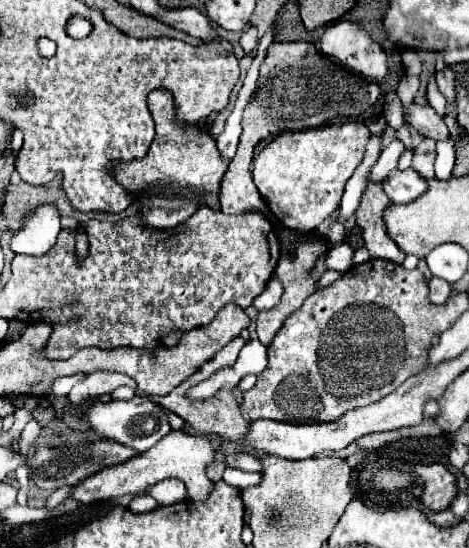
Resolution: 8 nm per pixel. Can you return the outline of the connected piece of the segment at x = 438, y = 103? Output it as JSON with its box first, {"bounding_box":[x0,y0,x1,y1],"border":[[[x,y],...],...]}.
{"bounding_box":[428,73,445,116],"border":[[[435,73],[429,78],[428,83],[428,103],[431,107],[435,109],[435,111],[440,116],[445,116],[445,98],[442,94],[438,91],[437,84],[436,84],[436,75]]]}

